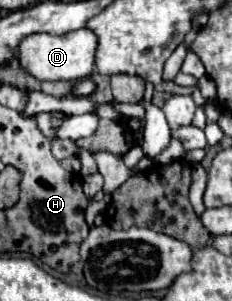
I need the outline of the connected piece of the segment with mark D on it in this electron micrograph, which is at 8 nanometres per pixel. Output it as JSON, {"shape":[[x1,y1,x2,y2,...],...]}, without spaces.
{"shape":[[76,29,66,35,48,35,48,33,36,33,28,35,20,43,20,65,34,75,36,79,46,79,46,81,78,81,86,79,94,73,96,67,96,47,98,47,98,37,94,35,92,29]]}

